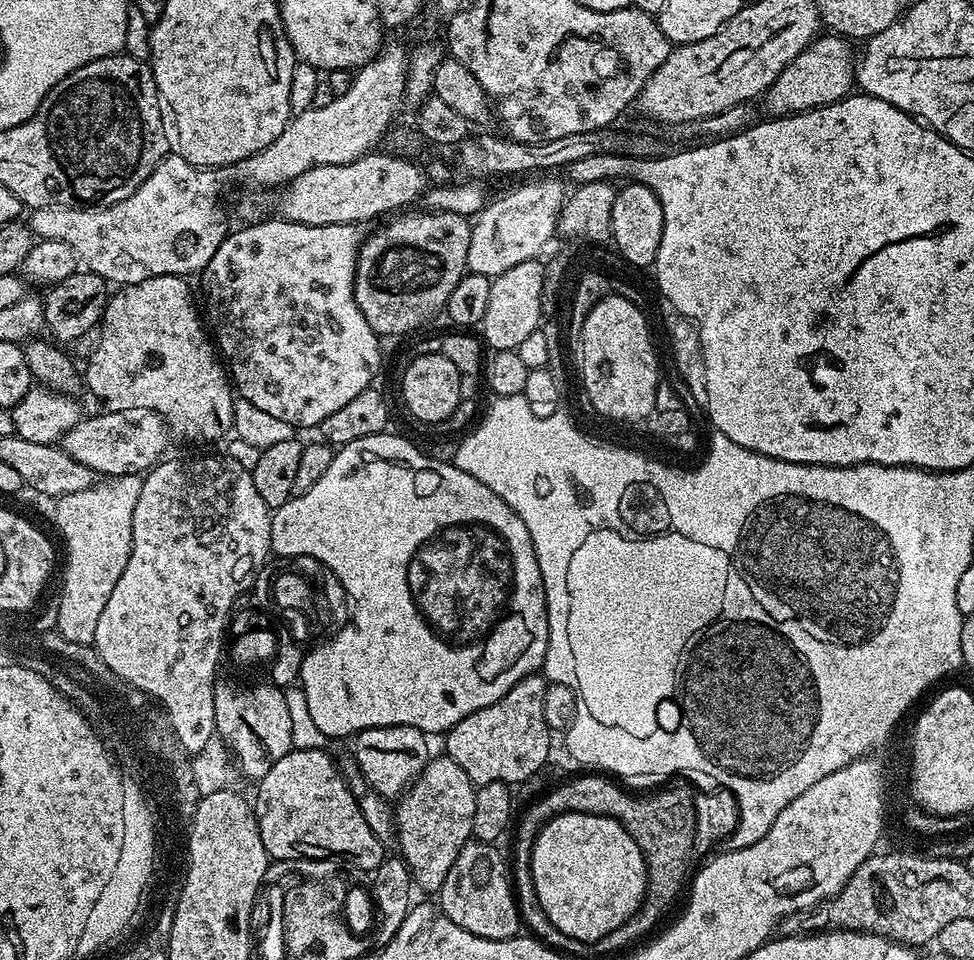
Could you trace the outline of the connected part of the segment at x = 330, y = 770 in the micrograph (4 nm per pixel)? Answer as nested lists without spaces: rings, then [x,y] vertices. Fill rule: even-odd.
[[[299,748],[278,758],[278,762],[274,762],[274,766],[270,766],[268,773],[258,781],[257,788],[260,789],[254,799],[254,811],[269,857],[276,861],[300,860],[303,856],[308,860],[328,860],[333,856],[365,874],[375,872],[386,859],[386,846],[374,838],[374,832],[366,826],[366,818],[362,818],[362,810],[358,810],[358,802],[341,776],[337,761],[331,760],[320,748]]]

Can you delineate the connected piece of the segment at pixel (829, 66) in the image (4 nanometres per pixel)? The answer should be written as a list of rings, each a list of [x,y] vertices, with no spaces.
[[[839,34],[817,35],[811,44],[807,44],[778,74],[776,81],[768,87],[762,97],[762,103],[768,107],[767,115],[790,116],[793,112],[811,112],[814,108],[822,108],[843,100],[854,88],[854,56],[847,48],[845,37]]]

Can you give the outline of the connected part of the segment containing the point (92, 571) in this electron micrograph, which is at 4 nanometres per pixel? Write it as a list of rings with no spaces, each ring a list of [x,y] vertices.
[[[79,492],[66,494],[55,501],[56,524],[68,547],[68,560],[62,564],[68,571],[68,584],[63,607],[54,616],[54,628],[64,639],[73,642],[92,640],[94,630],[98,630],[98,617],[114,586],[118,586],[118,578],[122,578],[122,570],[126,570],[132,549],[134,503],[119,504],[112,496],[88,498],[88,492]]]

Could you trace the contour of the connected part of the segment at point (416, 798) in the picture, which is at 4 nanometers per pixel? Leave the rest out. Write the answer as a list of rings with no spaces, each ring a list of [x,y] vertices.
[[[448,755],[429,759],[420,775],[413,780],[407,792],[399,797],[394,808],[396,821],[395,843],[400,843],[399,859],[408,867],[412,883],[424,892],[439,893],[454,858],[473,839],[474,798],[477,785]]]

